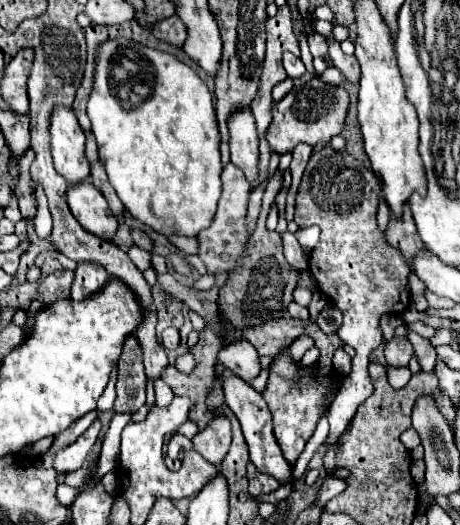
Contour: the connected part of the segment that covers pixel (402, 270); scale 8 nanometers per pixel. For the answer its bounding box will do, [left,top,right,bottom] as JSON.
[294,146,410,448]

